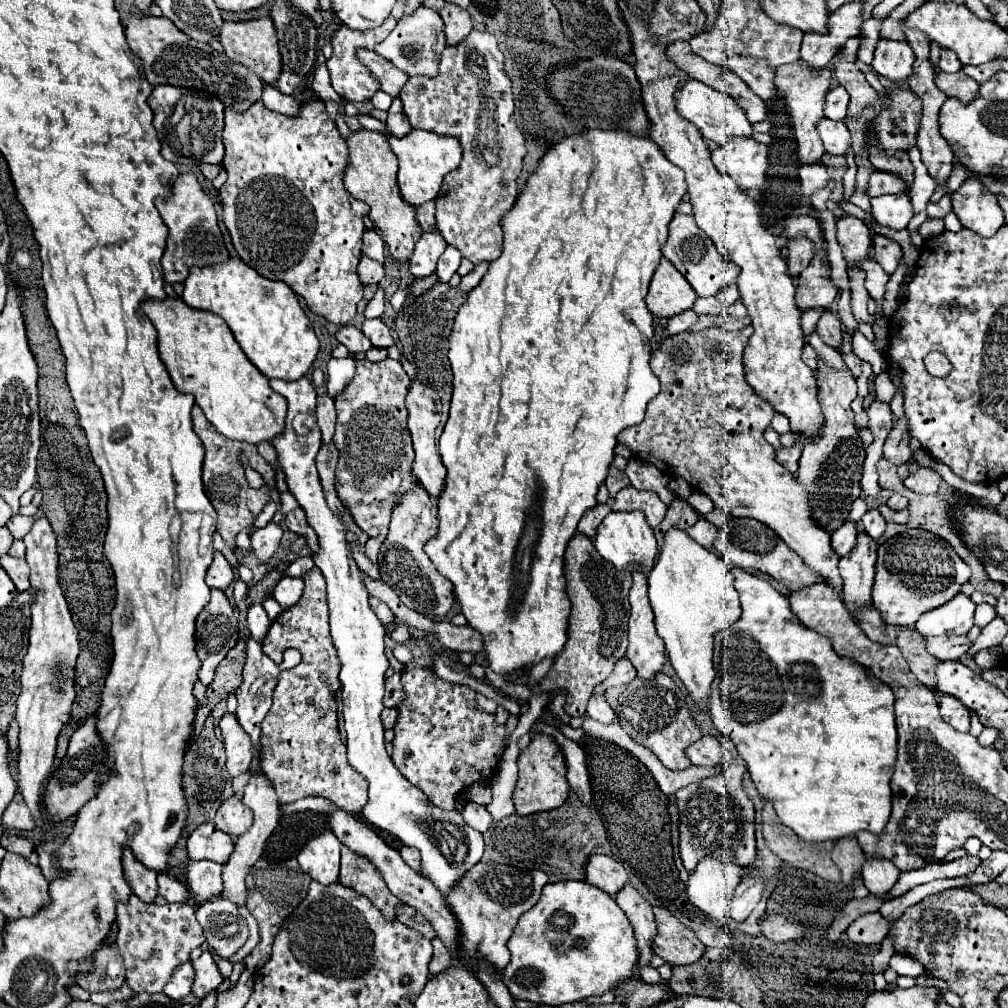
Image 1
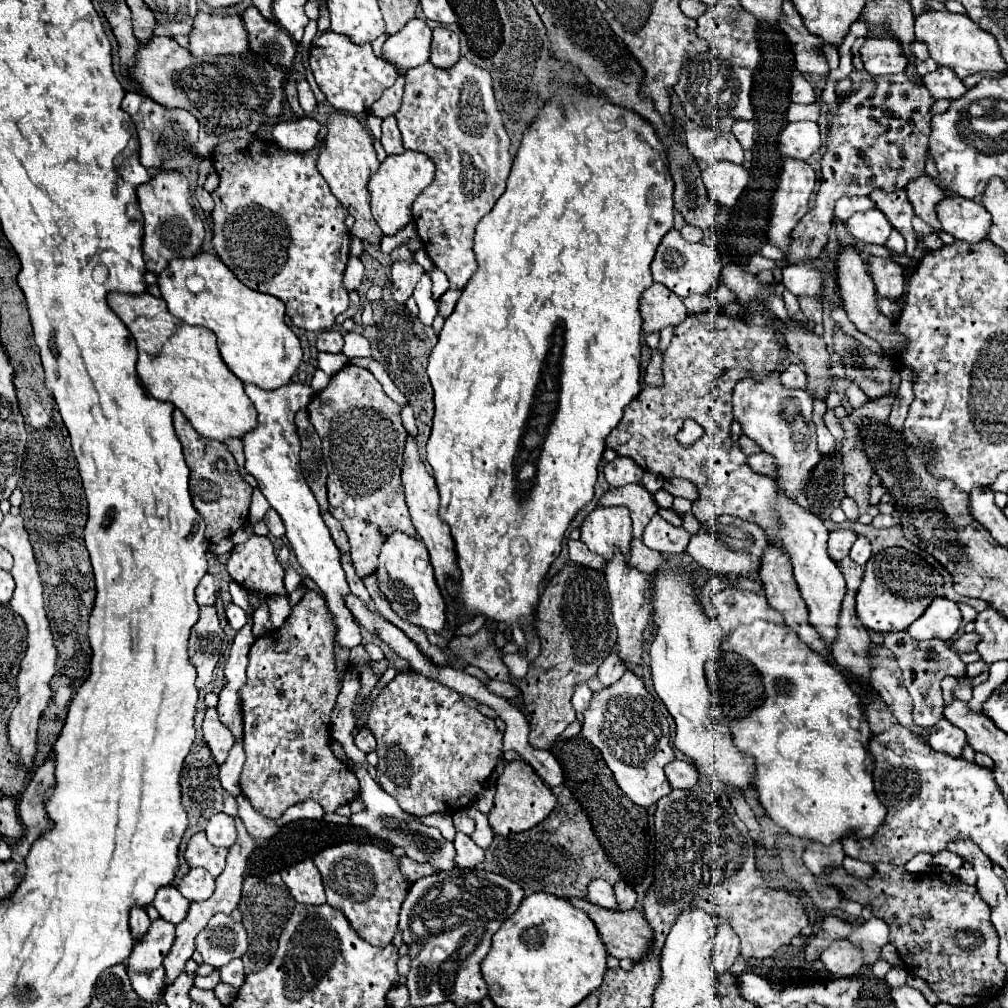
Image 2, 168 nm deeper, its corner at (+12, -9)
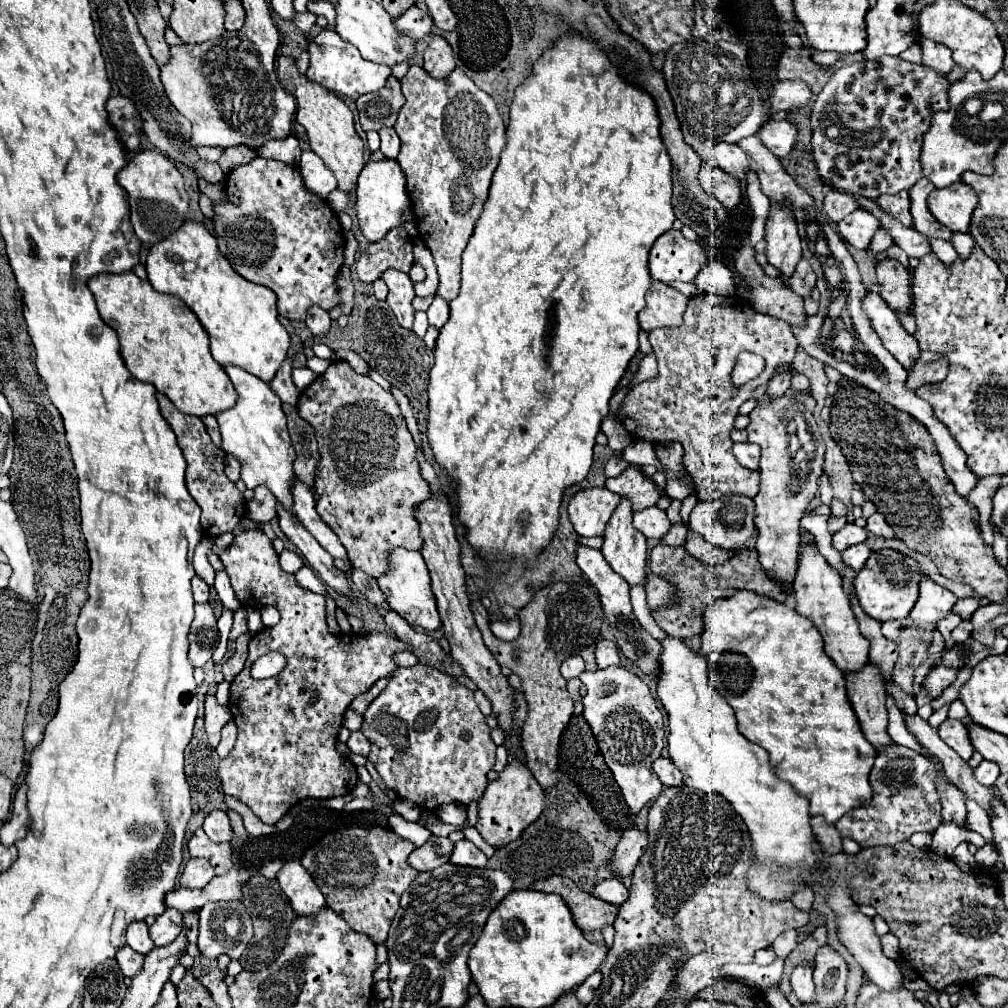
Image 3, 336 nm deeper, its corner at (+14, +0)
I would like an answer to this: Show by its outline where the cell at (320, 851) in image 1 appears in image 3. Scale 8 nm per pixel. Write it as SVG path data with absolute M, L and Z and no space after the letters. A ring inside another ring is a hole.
M298 859L286 861L276 879L280 883L280 889L288 895L296 915L312 915L326 905L312 875L302 867Z

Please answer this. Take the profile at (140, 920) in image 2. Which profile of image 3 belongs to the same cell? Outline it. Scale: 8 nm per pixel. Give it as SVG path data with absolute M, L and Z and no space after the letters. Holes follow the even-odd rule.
M134 921L134 923L130 923L126 937L128 937L128 945L130 945L134 951L142 953L142 955L146 955L146 953L154 947L154 945L152 945L152 939L150 939L150 935L148 935L148 925L146 925L146 921Z

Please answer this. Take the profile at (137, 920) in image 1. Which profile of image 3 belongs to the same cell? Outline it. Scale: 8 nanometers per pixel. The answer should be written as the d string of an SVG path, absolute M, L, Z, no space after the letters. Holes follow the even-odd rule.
M166 909L152 925L150 925L150 937L156 947L164 947L172 943L182 931L182 913L176 909Z

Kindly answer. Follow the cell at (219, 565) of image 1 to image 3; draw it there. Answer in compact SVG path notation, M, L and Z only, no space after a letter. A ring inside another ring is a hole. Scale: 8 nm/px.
M192 577L192 593L194 593L194 601L196 603L206 603L208 595L210 595L210 587L206 585L206 581L202 577Z

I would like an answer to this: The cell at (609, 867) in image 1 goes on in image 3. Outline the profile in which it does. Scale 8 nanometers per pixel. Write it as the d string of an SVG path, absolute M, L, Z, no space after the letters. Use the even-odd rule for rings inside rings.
M604 879L594 885L594 895L606 903L620 907L628 899L628 889L618 879Z

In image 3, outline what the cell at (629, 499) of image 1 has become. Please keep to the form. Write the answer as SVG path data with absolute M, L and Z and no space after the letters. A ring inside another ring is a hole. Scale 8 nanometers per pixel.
M628 467L622 475L608 479L606 489L618 493L620 497L630 499L632 513L648 509L648 507L656 505L656 501L660 499L660 491L654 489L652 479L648 479L638 467Z

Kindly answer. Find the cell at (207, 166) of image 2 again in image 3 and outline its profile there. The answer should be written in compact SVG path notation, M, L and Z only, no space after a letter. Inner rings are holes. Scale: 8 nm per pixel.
M198 179L198 183L200 183L200 191L206 193L214 203L224 197L224 185L222 183L208 183L204 179Z

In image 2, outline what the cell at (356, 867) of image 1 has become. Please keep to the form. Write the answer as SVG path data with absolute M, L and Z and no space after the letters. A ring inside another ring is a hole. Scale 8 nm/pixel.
M336 844L314 856L320 870L326 902L340 910L350 926L372 946L388 946L398 930L400 904L404 902L410 882L400 874L400 858L376 844Z

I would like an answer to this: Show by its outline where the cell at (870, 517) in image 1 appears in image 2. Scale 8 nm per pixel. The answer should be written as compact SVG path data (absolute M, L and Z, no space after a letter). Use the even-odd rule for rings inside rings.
M858 536L858 540L854 542L854 546L852 546L852 550L850 550L850 558L852 558L854 562L858 562L860 566L864 566L870 556L872 556L870 542L868 542L864 536Z

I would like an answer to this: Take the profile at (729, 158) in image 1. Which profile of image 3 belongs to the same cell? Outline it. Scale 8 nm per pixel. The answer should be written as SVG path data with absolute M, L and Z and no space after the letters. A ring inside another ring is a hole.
M702 167L700 181L708 195L718 199L726 209L732 209L740 201L740 183L736 177L720 167Z

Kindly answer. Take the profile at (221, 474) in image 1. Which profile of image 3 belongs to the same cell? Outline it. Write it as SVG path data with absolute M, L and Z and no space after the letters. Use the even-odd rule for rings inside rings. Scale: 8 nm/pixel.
M158 393L158 401L160 401L160 411L162 411L164 419L170 423L170 427L174 429L178 445L188 463L186 485L188 485L190 495L202 509L200 525L202 525L204 533L208 537L218 537L226 531L232 531L240 523L240 519L246 515L246 501L244 501L244 495L238 491L238 487L224 473L224 451L212 443L200 417L188 417L184 413L180 413L172 405L172 401L162 393Z

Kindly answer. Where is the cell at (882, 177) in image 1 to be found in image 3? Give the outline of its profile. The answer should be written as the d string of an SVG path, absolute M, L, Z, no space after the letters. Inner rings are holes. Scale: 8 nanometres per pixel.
M828 191L824 197L824 211L828 213L828 217L838 223L842 221L846 215L850 215L854 209L860 209L860 203L856 201L856 197L852 197L852 193L840 193L840 191Z

